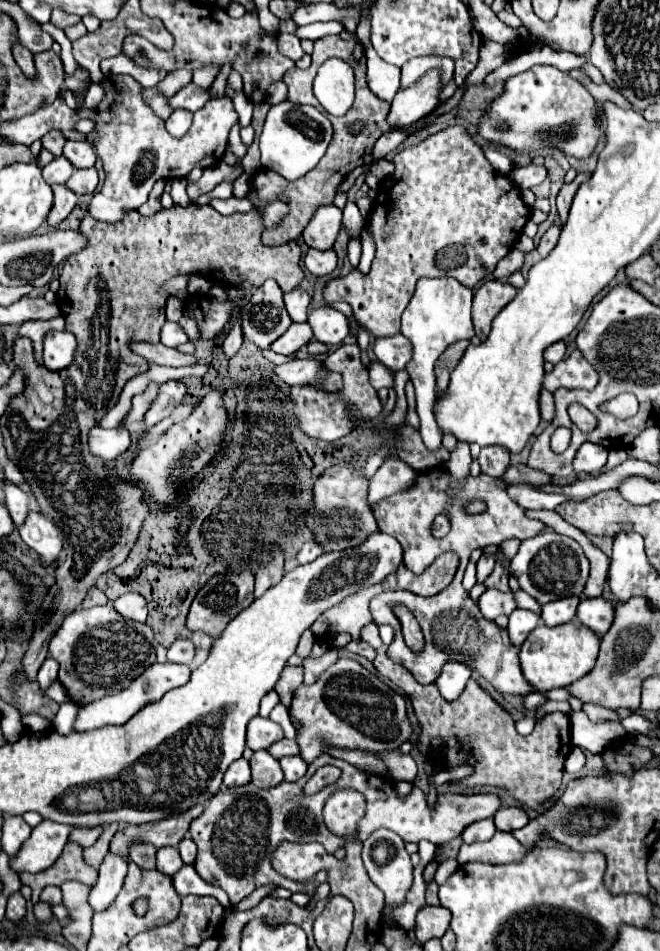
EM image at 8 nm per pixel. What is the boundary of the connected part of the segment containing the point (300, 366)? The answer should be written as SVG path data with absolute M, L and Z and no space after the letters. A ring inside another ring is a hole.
M316 358L292 360L288 364L276 366L276 376L290 386L320 386L328 392L342 390L340 374L324 370L324 362Z

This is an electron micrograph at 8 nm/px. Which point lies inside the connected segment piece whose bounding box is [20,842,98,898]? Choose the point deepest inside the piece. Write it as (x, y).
(70, 866)

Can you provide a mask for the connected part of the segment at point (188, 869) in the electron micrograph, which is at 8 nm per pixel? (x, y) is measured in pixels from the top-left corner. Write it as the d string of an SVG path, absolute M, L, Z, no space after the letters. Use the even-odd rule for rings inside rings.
M182 866L178 874L172 876L174 880L174 888L180 896L188 896L188 894L196 894L196 896L214 896L224 906L226 913L220 918L220 923L223 924L227 916L228 906L230 906L230 900L228 895L224 894L224 890L216 888L216 886L210 886L208 882L204 882L198 872L194 870L194 866Z

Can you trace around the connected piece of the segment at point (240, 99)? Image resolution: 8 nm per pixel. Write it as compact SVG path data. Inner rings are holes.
M226 86L226 94L234 100L234 106L236 106L236 112L238 112L238 116L240 116L240 126L242 128L246 128L248 124L250 124L250 120L252 120L252 108L254 108L254 104L244 96L244 92L232 92L228 86Z

